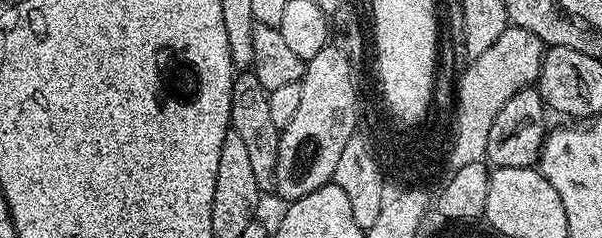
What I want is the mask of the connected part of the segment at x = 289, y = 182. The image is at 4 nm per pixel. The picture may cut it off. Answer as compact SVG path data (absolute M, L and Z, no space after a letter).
M332 42L317 50L317 54L313 54L313 58L306 61L301 81L301 106L297 106L297 114L293 114L293 118L289 118L289 122L281 129L277 146L277 170L273 192L274 195L279 195L283 202L305 198L305 194L313 194L313 190L334 181L337 162L341 158L345 142L349 142L349 138L357 132L352 125L357 98L351 70L353 64L349 58L345 58Z

